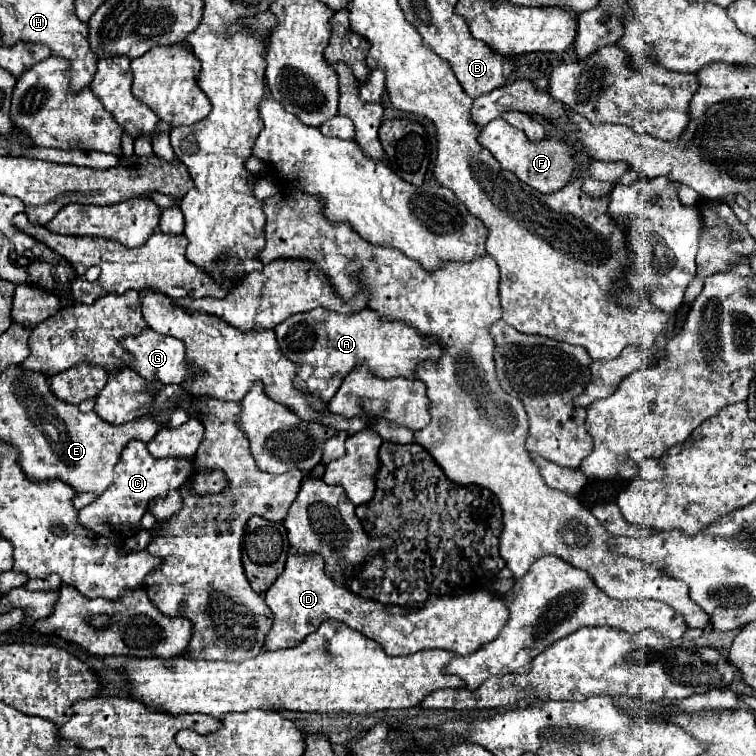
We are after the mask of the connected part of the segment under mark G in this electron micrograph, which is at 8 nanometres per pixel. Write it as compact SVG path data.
M144 329L136 337L124 337L122 343L124 349L134 355L132 369L148 381L160 379L164 385L180 385L190 375L184 359L184 343L180 339Z

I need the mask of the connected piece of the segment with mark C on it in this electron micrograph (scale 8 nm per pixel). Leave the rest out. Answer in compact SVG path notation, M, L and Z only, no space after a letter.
M134 439L122 451L120 463L116 465L112 487L108 487L108 491L104 491L90 505L80 509L78 521L82 527L98 533L100 537L106 537L124 545L130 537L134 537L142 529L140 519L146 513L148 505L154 499L164 497L174 489L180 489L180 485L188 479L190 473L192 473L190 459L156 459L148 453L142 441Z

